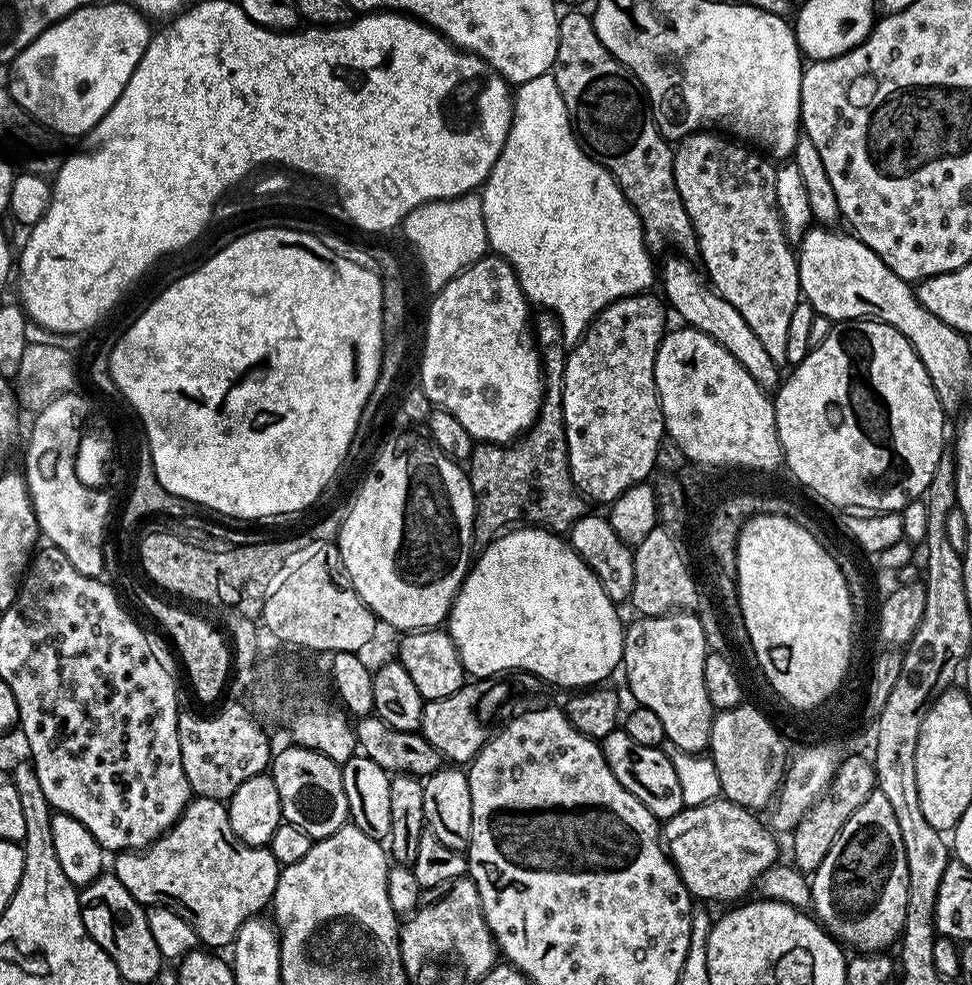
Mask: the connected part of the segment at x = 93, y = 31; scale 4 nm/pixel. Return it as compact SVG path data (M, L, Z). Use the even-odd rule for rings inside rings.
M93 2L90 6L74 10L66 18L51 24L42 34L38 34L38 38L34 38L34 42L30 42L30 46L18 53L10 64L12 77L6 84L18 106L25 108L32 119L39 120L45 128L61 137L80 138L91 130L107 114L110 106L118 102L126 82L130 82L130 74L134 74L154 35L153 29L148 29L149 21L144 13L131 3L128 4Z

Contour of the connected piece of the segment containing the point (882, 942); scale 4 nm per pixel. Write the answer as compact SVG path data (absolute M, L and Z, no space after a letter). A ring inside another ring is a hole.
M874 791L854 814L850 822L842 826L830 854L826 854L822 866L811 873L812 886L811 911L825 932L835 938L841 945L861 952L884 952L895 945L905 931L904 923L908 920L908 874L906 850L903 849L902 834L898 830L898 821L894 819L894 810L886 799L886 794Z

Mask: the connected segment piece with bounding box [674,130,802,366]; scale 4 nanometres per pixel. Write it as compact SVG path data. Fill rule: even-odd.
M708 130L685 136L674 148L674 178L678 194L682 194L686 214L690 214L698 241L698 256L704 259L703 271L711 287L726 298L726 302L730 302L730 306L734 306L742 318L746 318L750 330L758 334L770 358L784 366L788 364L786 345L790 338L790 318L794 315L794 306L801 302L802 293L798 256L786 238L778 202L774 198L775 177L776 168L771 159L735 139Z

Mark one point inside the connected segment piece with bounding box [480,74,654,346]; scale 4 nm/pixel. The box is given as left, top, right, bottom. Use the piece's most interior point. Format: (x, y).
(551, 210)

